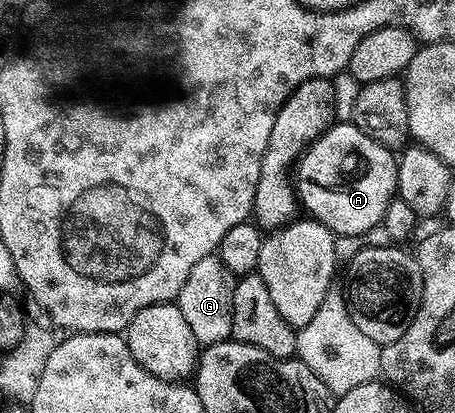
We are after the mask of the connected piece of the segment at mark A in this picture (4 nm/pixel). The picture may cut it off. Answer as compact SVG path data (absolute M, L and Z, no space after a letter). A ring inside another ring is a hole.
M335 123L310 144L296 162L296 192L303 210L331 233L364 235L382 224L384 211L398 192L395 154L353 123Z

